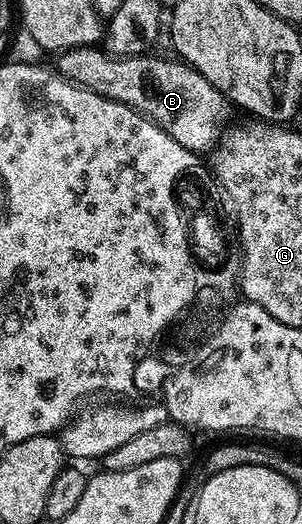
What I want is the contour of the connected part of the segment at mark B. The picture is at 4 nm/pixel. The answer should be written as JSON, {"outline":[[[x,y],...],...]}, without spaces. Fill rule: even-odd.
{"outline":[[[95,46],[68,48],[58,53],[57,71],[77,86],[93,90],[93,94],[101,94],[113,102],[121,102],[149,117],[165,130],[165,134],[169,134],[169,138],[181,142],[181,146],[189,151],[210,153],[225,131],[226,120],[233,113],[232,105],[208,80],[201,78],[197,70],[182,60],[149,55],[115,56]]]}

